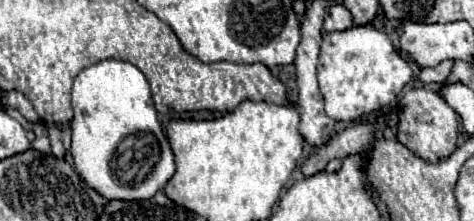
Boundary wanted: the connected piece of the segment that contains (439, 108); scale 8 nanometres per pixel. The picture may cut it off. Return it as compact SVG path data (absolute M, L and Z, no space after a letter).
M414 86L400 98L400 106L402 110L398 112L398 140L408 146L416 156L424 158L426 162L438 162L442 158L448 158L456 150L458 114L440 94L424 86Z

